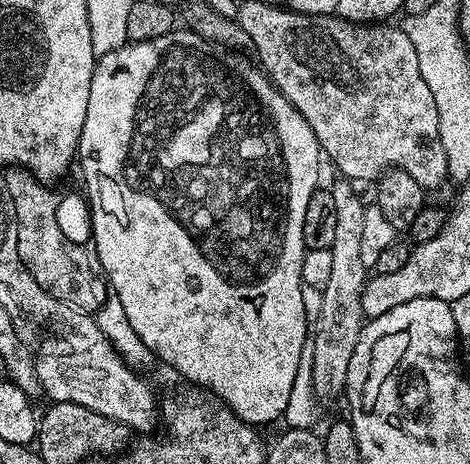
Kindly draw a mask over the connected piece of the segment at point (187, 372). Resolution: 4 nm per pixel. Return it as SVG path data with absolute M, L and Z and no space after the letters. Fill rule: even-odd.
M177 28L171 30L166 36L158 36L158 40L146 40L145 42L128 42L122 48L114 52L99 55L96 59L94 76L90 80L90 104L86 108L86 124L82 124L82 136L80 137L80 148L78 151L78 167L84 173L84 186L88 189L86 201L90 207L90 225L92 227L92 241L96 244L98 260L102 264L104 274L108 278L108 285L111 293L116 294L122 300L122 308L125 310L130 325L138 334L138 340L150 348L160 362L164 361L172 370L177 370L185 379L185 383L199 386L200 389L215 394L221 402L225 402L235 414L244 422L257 428L264 428L267 422L279 423L286 412L286 404L290 401L290 388L294 388L294 376L298 376L298 364L302 360L302 352L310 342L310 320L306 316L306 308L302 304L301 282L302 260L304 259L304 241L302 240L302 220L306 220L306 204L310 204L310 196L321 185L320 182L320 162L322 163L322 151L318 140L314 136L314 128L306 124L302 112L286 100L277 86L272 83L272 79L260 69L259 65L251 57L240 52L233 52L215 42L198 36L187 28Z

